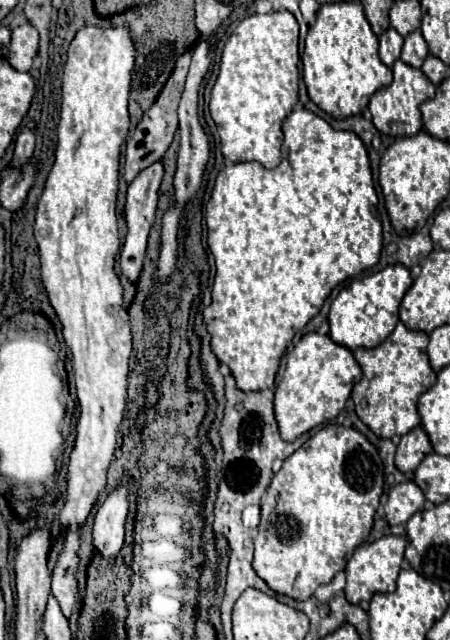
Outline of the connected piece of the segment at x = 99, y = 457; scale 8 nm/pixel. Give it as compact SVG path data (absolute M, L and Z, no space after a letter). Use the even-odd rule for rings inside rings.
M84 27L76 33L68 49L68 61L62 77L62 113L58 125L56 159L48 173L42 197L38 201L34 235L40 247L42 283L46 287L52 309L62 323L62 335L72 351L72 369L76 377L76 393L80 417L76 423L76 443L68 463L68 499L60 513L60 525L66 533L64 553L52 577L52 595L60 603L66 617L70 617L76 595L76 567L78 567L78 527L86 521L98 491L104 487L106 469L116 449L116 433L124 415L124 395L128 377L128 357L132 351L132 335L128 311L122 307L124 287L116 275L114 263L120 251L120 237L116 225L116 193L118 193L118 159L120 147L128 135L128 95L130 73L134 67L134 43L128 29L98 29Z

